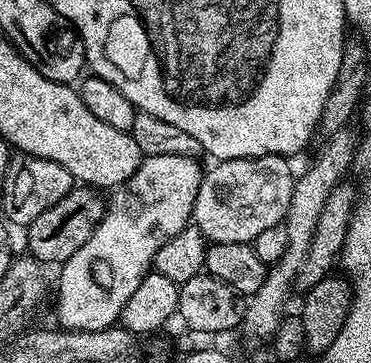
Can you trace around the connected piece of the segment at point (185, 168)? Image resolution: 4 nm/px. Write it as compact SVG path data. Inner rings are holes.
M186 155L145 156L138 171L111 190L104 218L94 235L59 266L56 317L63 328L98 331L113 328L119 322L122 307L152 269L152 260L162 243L193 220L192 208L202 178L198 162L196 157Z

